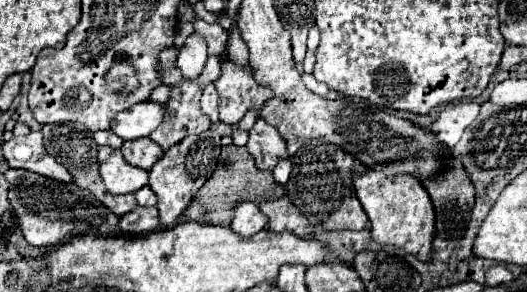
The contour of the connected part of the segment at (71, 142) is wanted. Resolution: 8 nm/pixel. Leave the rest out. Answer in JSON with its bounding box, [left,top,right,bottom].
[42,125,136,215]

